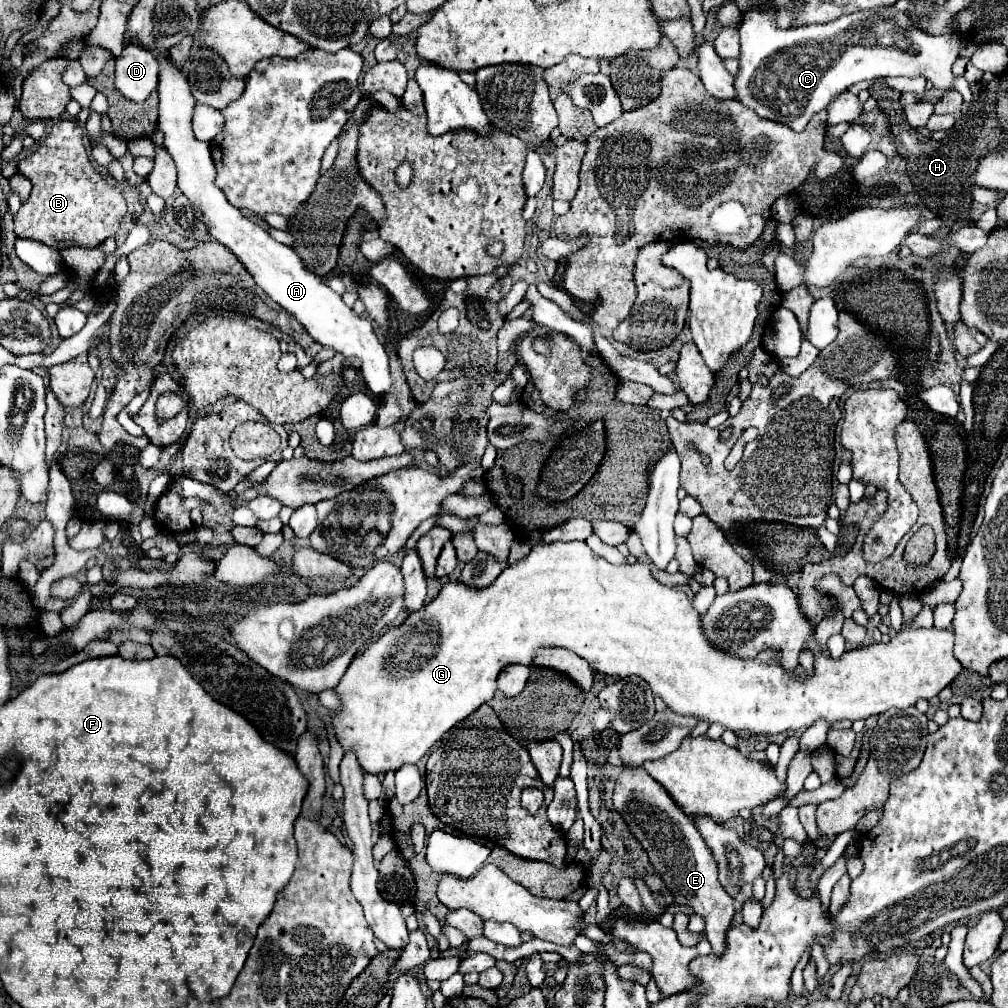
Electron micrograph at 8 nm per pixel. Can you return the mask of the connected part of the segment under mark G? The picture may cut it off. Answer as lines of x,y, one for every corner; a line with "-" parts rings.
632,533
626,541
630,554
637,560
634,564
612,565
612,563
604,561
602,557
596,557
584,541
570,541
570,543
558,541
558,543
550,543
550,545
544,545
544,543
536,545
526,559
522,559
516,565
504,569
500,573
500,577
486,589
470,589
470,587
462,585
460,581
448,581
442,587
440,595
432,603
424,605
414,615
408,615
402,625
388,629
378,641
374,641
362,655
356,655
356,659
352,659
352,663
348,665
344,677
340,679
338,687
334,689
336,695
340,695
340,711
330,711
334,737
342,745
344,753
356,751
356,757
358,757
358,763
360,763
362,771
364,773
372,773
372,775
398,771
404,763
418,763
422,759
422,755
438,739
442,739
442,735
448,729
452,729
458,721
466,719
482,703
488,703
492,699
490,695
494,695
494,691
496,691
496,677
506,665
512,665
512,663
532,665
534,653
538,649
542,649
542,647
564,647
564,649
570,649
576,655
584,657
590,663
592,669
602,671
604,675
614,675
614,677
622,677
622,679
638,675
650,685
654,695
660,695
664,699
664,703
672,711
676,711
680,715
700,717
702,721
708,721
708,723
722,723
730,731
746,729
746,731
760,733
760,735
777,734
787,730
804,730
806,727
812,727
818,719
826,719
832,725
834,721
844,721
844,719
848,719
848,721
868,719
870,715
880,715
880,713
884,713
884,711
888,711
892,707
906,709
910,705
916,705
916,701
920,701
920,699
930,701
932,697
936,697
962,671
960,661
952,653
954,631
952,629
936,629
936,627
930,627
930,629
906,629
906,631
900,631
896,637
892,637
888,643
874,643
874,645
868,645
868,647
858,647
854,651
846,651
840,659
832,659
830,655
820,653
814,659
814,663
816,663
814,677
808,677
808,675
796,677
794,673
782,669
776,663
776,653
774,651
762,651
756,659
738,659
734,655
728,655
728,653
724,653
724,651
720,651
720,649
716,649
716,647
712,647
708,643
708,639
704,637
704,631
700,627
700,617
698,617
696,609
690,605
686,593
682,593
682,591
678,591
674,587
666,587
666,585
662,585
660,581
656,581
652,577
652,571
646,563
646,554
640,541
639,536
635,533

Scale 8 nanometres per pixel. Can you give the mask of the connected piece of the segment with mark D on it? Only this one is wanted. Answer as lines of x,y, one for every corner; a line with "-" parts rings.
124,45
122,55
116,57
116,79
114,79
116,89
130,101
144,101
158,85
158,61
154,59
154,55
138,45

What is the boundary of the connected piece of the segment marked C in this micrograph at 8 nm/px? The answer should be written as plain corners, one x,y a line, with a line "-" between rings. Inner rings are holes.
876,7
868,11
858,11
852,15
844,15
840,19
804,25
794,29
778,29
772,21
772,11
750,11
744,15
744,23
740,31
740,73
734,81
736,99
746,107
754,109
760,117
788,125
794,131
802,131
814,113
824,111
842,91
848,87
866,81
866,79
882,79
882,77
926,77
936,89
952,89
952,65
958,57
958,37
954,33
934,37
916,27
906,13
896,11
894,7
-
832,43
842,43
840,55
834,57

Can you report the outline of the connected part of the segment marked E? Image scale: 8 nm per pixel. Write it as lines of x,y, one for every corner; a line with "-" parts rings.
624,767
620,777
616,779
614,789
614,807
630,825
634,837
646,849
650,863
662,875
666,887
674,895
674,903
690,905
698,915
704,917
706,927
704,933
712,945
716,955
726,951
726,931
732,925
736,915
732,897
718,883
718,869
712,853
708,851
702,835
698,833
694,819
680,811
680,807
672,801
666,789
656,783
642,767

